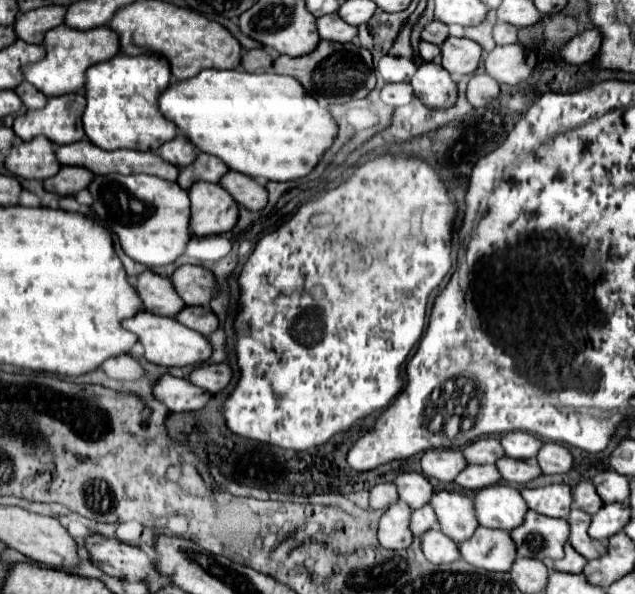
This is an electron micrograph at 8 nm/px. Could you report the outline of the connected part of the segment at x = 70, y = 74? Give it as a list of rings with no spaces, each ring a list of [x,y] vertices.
[[[59,25],[45,35],[43,45],[47,49],[45,59],[23,67],[23,75],[29,83],[33,83],[47,97],[57,97],[57,95],[83,91],[85,89],[85,71],[91,65],[113,59],[119,53],[119,35],[115,31],[111,31],[111,27],[95,27],[95,29],[79,31],[79,29],[73,29],[67,25]]]

